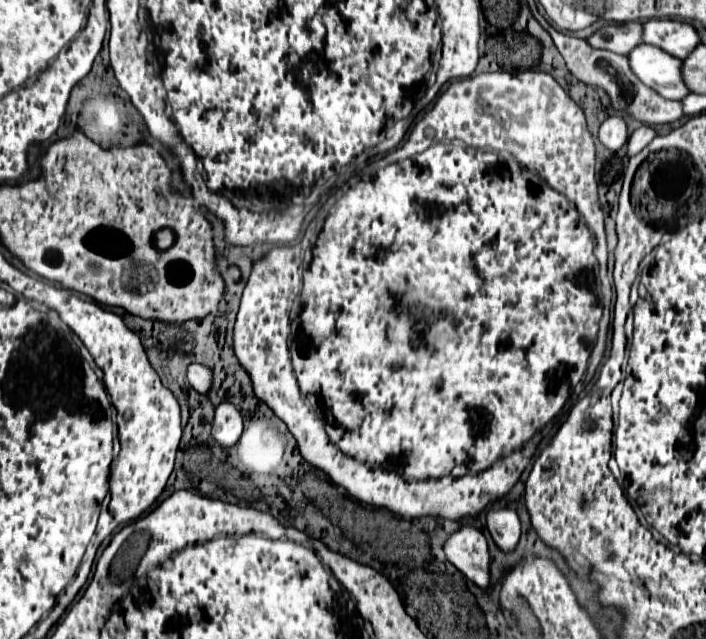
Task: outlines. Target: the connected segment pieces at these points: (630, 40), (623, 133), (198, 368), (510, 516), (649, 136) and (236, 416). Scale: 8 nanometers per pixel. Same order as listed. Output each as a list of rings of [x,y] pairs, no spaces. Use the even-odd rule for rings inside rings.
[[[627,22],[627,24],[609,24],[599,28],[587,42],[597,48],[605,48],[617,54],[629,54],[635,46],[643,42],[643,24]]]
[[[609,116],[599,128],[599,140],[609,150],[619,150],[627,142],[627,120],[623,116]]]
[[[191,364],[187,370],[187,378],[199,394],[207,394],[213,384],[213,370],[203,364]]]
[[[491,510],[487,514],[487,528],[495,540],[495,544],[503,550],[503,552],[513,552],[519,536],[521,536],[521,522],[517,518],[515,510]]]
[[[639,126],[639,128],[629,136],[629,142],[627,142],[629,156],[635,156],[637,152],[641,152],[655,136],[657,136],[657,132],[655,132],[651,126]]]
[[[221,402],[215,410],[215,422],[213,422],[213,438],[221,446],[233,446],[243,432],[243,418],[239,410],[231,402]]]

